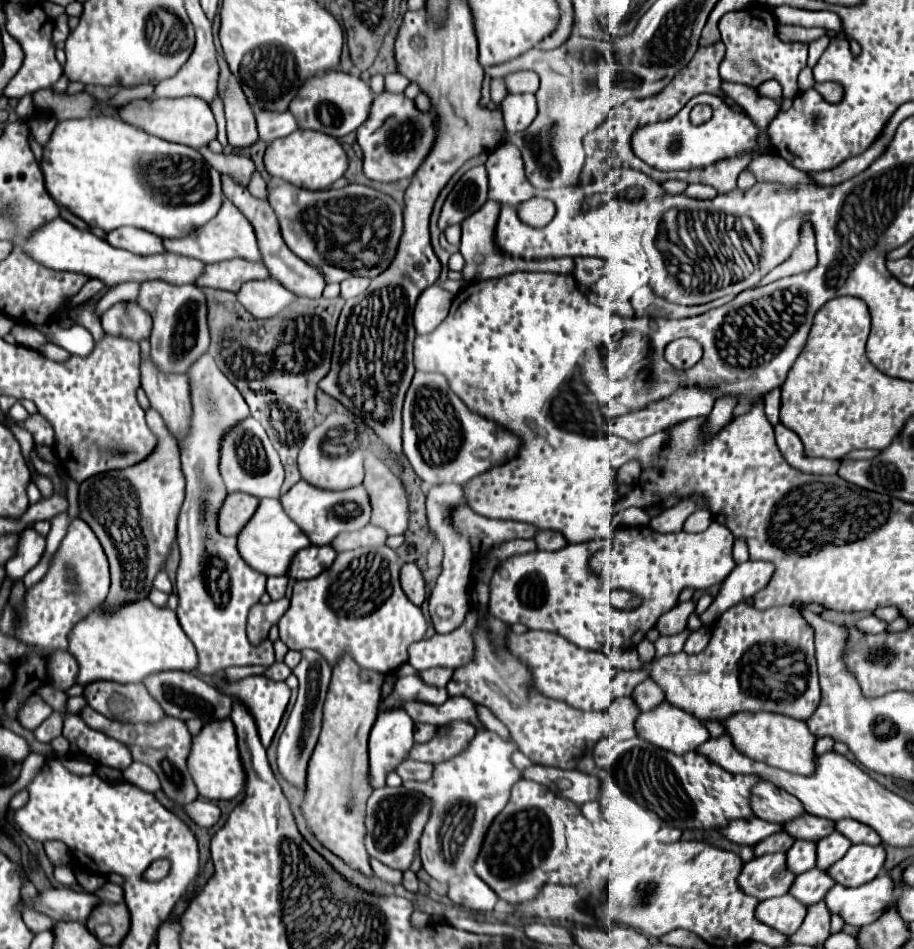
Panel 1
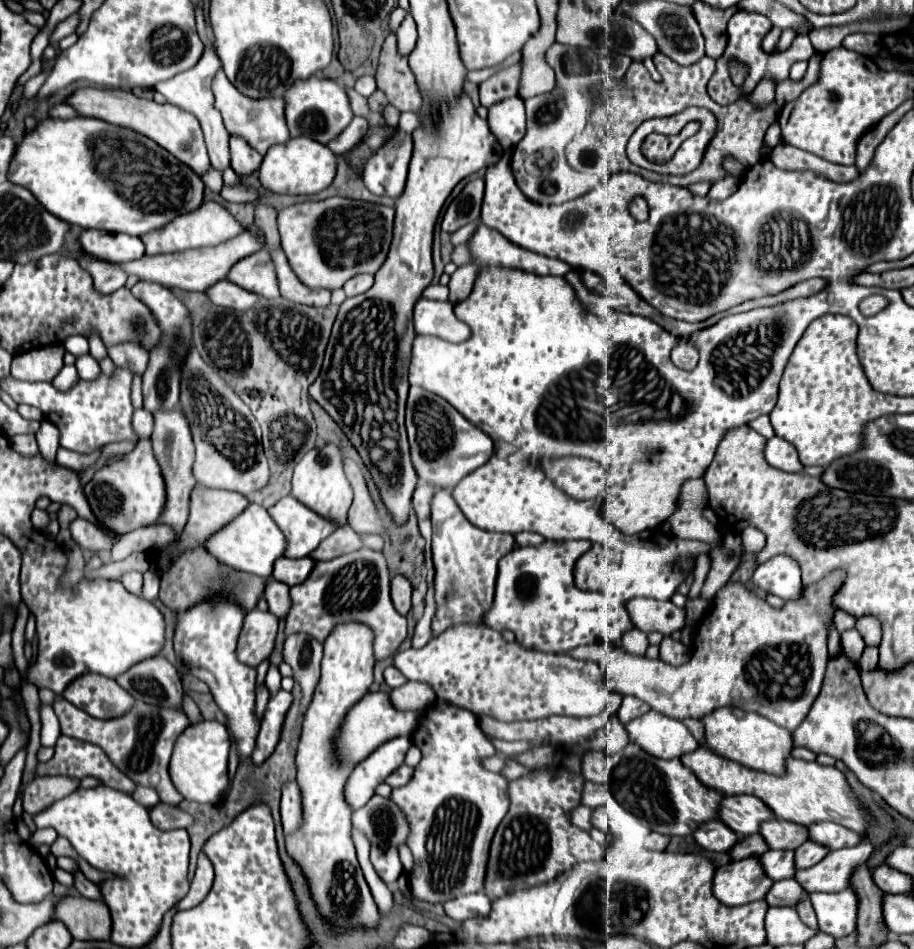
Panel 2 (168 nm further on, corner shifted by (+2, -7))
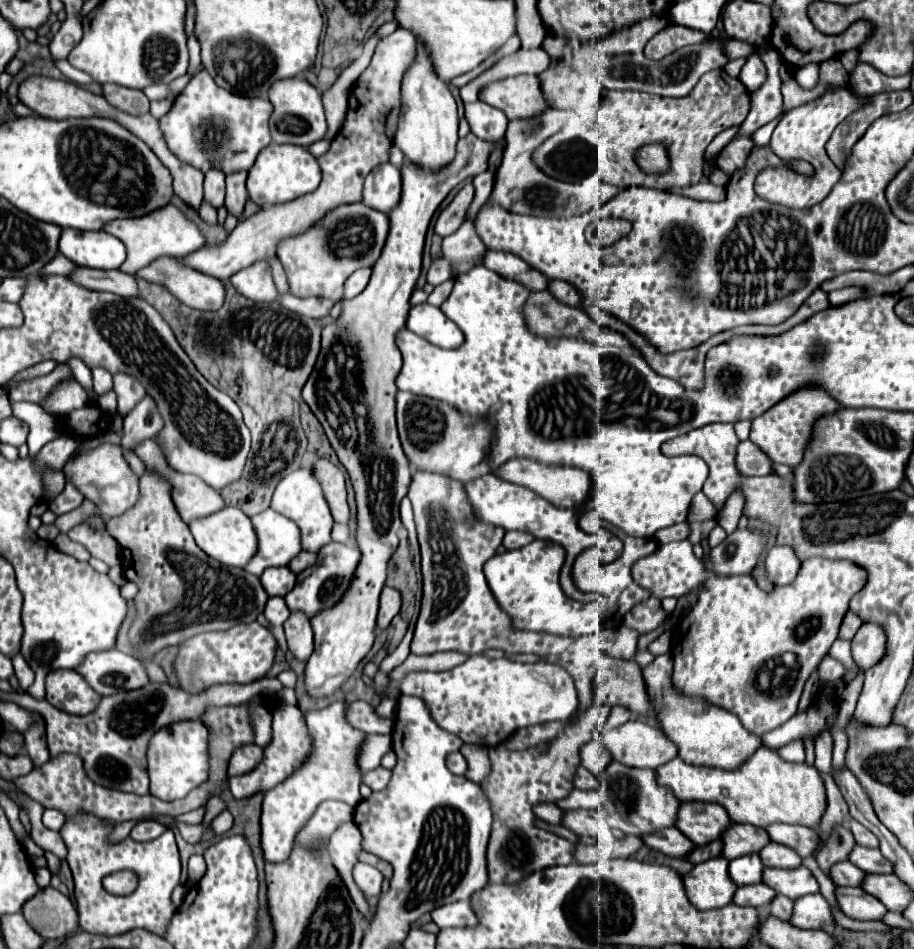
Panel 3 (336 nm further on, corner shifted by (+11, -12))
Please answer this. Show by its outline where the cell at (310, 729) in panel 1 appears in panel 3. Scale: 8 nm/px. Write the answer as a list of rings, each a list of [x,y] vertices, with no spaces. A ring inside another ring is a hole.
[[[292,613],[288,617],[288,621],[284,623],[284,631],[286,631],[286,641],[288,641],[290,653],[298,661],[308,661],[308,657],[314,651],[312,627],[310,627],[308,617],[304,617],[304,613]]]

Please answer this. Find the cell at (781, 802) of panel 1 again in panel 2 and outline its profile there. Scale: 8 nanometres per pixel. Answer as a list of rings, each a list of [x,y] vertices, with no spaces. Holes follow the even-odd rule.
[[[723,796],[717,810],[717,820],[725,822],[725,826],[737,832],[737,836],[759,832],[759,824],[771,818],[771,810],[753,796]]]

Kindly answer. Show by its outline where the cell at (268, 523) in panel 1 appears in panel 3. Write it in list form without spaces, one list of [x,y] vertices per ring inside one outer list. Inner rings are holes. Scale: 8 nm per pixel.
[[[226,507],[220,513],[214,513],[212,517],[204,517],[202,521],[192,521],[190,531],[194,535],[196,545],[212,559],[216,559],[222,565],[228,567],[246,567],[248,561],[258,551],[258,535],[252,527],[252,521],[246,513],[242,513],[236,507]]]

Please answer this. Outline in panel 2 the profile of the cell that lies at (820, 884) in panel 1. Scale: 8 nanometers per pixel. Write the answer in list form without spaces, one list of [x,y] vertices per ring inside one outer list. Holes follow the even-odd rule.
[[[791,878],[775,882],[773,888],[769,888],[769,896],[765,896],[765,902],[769,906],[795,906],[803,898],[805,890]]]

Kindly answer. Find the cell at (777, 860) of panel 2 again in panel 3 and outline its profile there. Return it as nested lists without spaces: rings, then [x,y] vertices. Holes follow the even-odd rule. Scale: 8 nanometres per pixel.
[[[758,853],[744,855],[738,859],[732,859],[728,871],[730,871],[732,881],[736,881],[738,885],[754,885],[762,881],[764,863]]]

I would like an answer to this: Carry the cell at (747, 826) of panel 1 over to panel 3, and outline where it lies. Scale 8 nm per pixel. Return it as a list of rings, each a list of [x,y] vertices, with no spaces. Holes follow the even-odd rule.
[[[676,827],[662,829],[660,833],[652,833],[652,837],[642,837],[644,843],[668,857],[688,857],[694,851],[694,843]]]

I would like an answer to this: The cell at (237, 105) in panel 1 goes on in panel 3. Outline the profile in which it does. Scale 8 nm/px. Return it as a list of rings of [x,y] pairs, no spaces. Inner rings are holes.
[[[236,171],[236,173],[226,175],[226,209],[228,213],[234,213],[236,217],[242,215],[244,203],[248,199],[246,175],[248,171]]]

